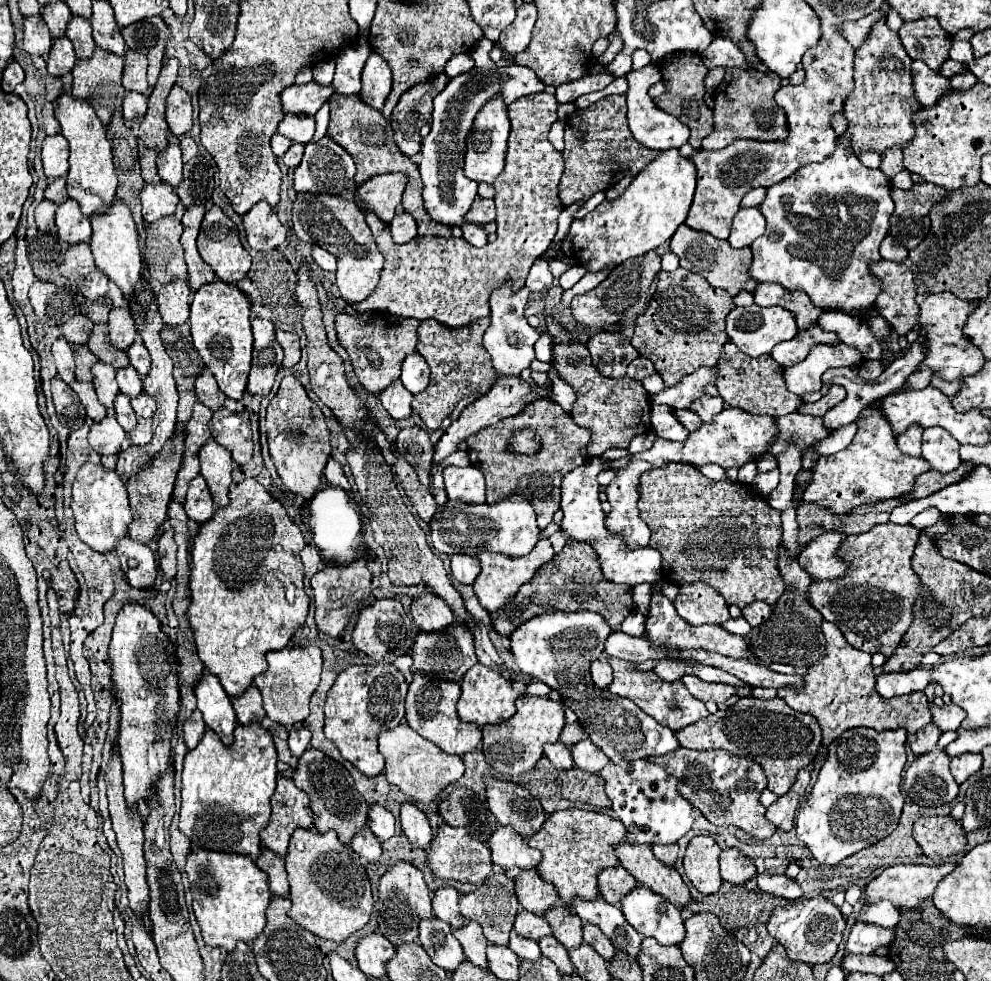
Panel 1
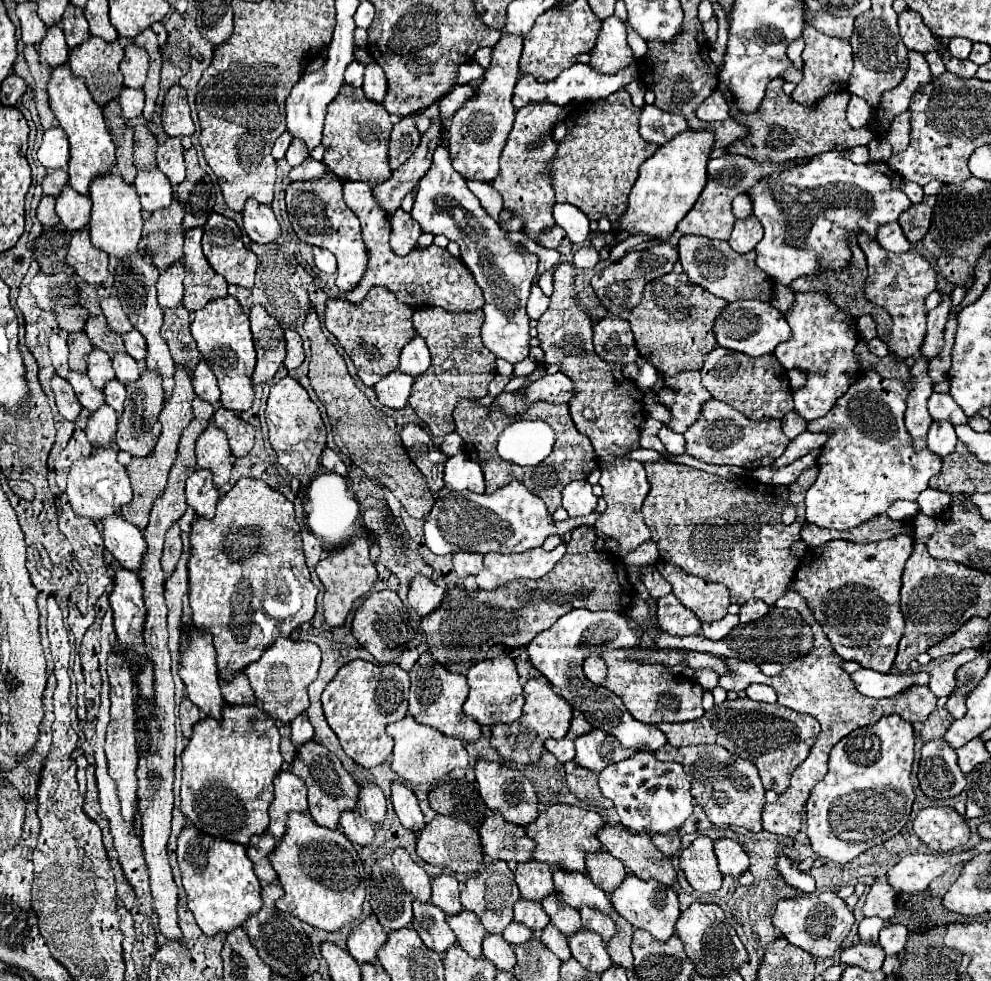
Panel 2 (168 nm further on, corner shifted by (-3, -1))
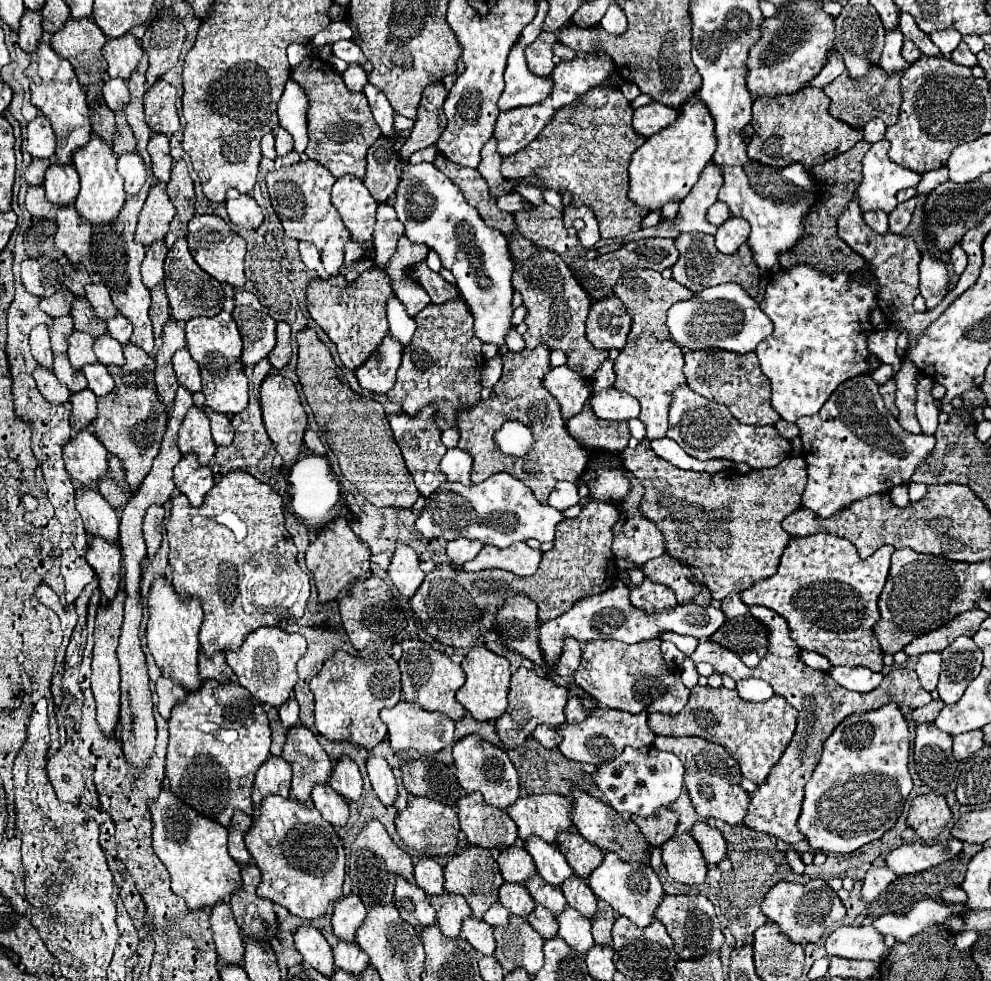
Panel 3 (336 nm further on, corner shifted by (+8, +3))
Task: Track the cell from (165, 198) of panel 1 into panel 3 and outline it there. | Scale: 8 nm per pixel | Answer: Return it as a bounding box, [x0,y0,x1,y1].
[117,152,145,194]

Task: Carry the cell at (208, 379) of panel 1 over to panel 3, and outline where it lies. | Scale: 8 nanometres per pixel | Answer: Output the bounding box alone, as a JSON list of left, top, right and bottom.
[173,348,201,392]

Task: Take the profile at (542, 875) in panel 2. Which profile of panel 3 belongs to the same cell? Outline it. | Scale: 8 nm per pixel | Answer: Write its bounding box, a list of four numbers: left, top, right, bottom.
[497,846,537,884]

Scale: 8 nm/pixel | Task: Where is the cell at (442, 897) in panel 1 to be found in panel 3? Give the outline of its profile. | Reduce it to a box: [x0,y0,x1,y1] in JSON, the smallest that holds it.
[415,858,445,896]

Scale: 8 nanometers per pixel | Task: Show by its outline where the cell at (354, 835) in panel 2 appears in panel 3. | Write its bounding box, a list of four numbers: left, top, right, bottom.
[311,784,349,828]

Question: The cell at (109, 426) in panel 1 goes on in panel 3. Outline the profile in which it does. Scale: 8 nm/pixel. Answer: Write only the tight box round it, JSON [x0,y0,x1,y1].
[71,388,97,432]

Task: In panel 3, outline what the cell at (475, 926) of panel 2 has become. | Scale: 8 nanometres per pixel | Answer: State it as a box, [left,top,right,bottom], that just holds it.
[429,892,471,938]

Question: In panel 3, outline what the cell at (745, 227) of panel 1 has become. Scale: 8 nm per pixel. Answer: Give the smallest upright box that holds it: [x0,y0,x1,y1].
[715,218,749,254]

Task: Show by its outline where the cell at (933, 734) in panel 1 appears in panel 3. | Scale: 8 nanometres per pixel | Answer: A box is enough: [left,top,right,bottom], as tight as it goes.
[913,698,945,724]

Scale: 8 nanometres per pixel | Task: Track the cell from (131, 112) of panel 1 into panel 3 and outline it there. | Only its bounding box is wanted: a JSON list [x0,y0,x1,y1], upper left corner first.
[103,78,129,112]

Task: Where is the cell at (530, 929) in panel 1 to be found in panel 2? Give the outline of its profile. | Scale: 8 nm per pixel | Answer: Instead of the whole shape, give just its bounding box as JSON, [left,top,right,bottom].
[514,900,550,934]

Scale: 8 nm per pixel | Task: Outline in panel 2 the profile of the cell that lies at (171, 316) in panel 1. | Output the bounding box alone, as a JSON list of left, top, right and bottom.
[156,262,186,310]

